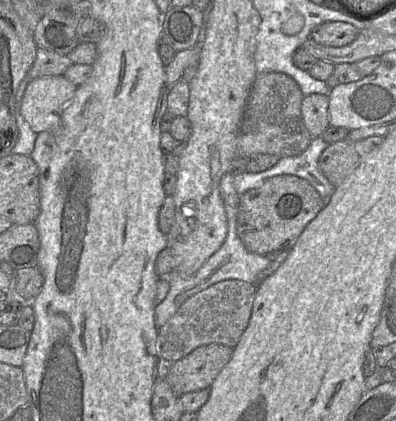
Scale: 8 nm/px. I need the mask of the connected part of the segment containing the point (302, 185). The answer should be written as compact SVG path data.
M292 174L272 176L240 196L237 234L247 250L255 254L289 250L323 206L323 198L306 179Z

